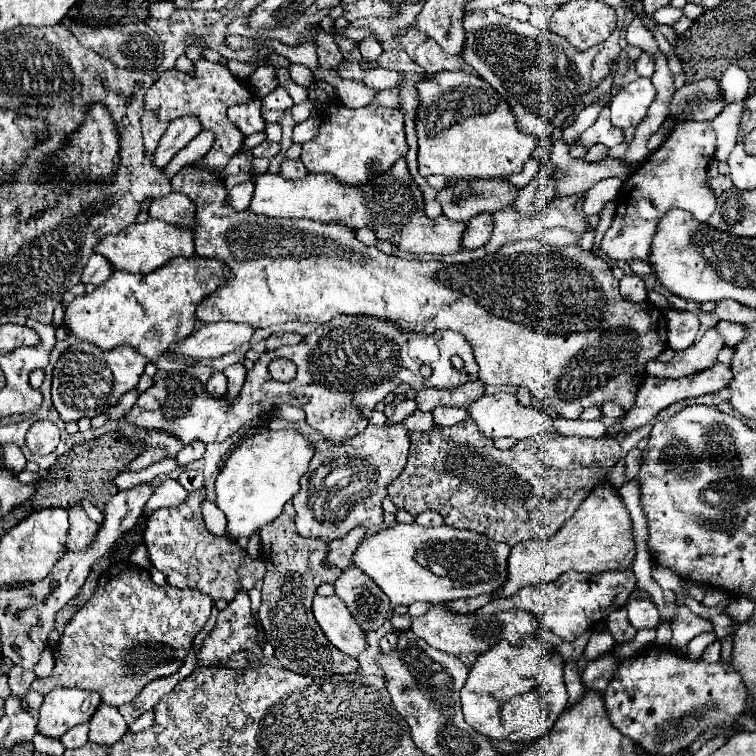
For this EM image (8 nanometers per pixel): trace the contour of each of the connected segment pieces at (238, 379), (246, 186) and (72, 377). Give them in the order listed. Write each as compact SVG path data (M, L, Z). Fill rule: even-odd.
M236 363L236 365L230 365L228 369L224 369L224 375L228 377L228 393L226 397L232 399L238 395L242 383L244 383L244 377L246 377L246 367L244 363Z
M244 181L240 185L234 185L228 191L228 203L232 203L232 207L236 211L246 211L250 199L252 199L252 181Z
M74 343L66 349L66 353L58 359L52 377L52 403L60 413L62 421L78 421L80 417L96 417L104 413L108 407L116 405L118 399L126 391L134 391L140 375L144 373L144 365L148 361L142 359L140 353L132 351L132 347L116 347L112 351L104 351L100 347L92 347L92 343Z

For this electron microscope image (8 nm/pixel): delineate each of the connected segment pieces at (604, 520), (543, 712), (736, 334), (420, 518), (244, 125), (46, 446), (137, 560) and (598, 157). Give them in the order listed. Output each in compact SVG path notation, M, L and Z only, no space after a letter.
M608 483L600 485L592 491L578 511L554 533L550 539L530 539L512 547L508 559L508 579L494 593L494 597L510 597L520 587L540 585L554 581L566 571L578 573L604 573L604 571L630 571L634 565L634 537L632 537L632 521L620 499L620 495L608 487Z
M526 637L518 647L510 645L508 641L498 643L490 651L478 655L476 663L472 665L468 679L460 691L460 703L464 719L484 737L496 741L516 741L516 743L532 743L534 739L546 735L556 719L564 713L568 705L568 693L564 685L564 661L556 649L544 643L540 637Z
M718 321L716 323L716 331L718 331L718 335L724 339L724 343L728 347L736 347L744 339L744 335L746 335L740 325L730 323L730 321Z
M424 511L424 513L416 515L416 523L422 527L438 527L444 523L444 519L436 511Z
M254 99L252 103L230 107L228 119L234 121L234 125L242 131L244 137L264 131L264 125L266 125L262 119L262 113L260 113L260 99Z
M36 421L26 433L26 447L38 455L52 453L58 441L60 441L60 431L52 421Z
M138 545L138 547L132 551L132 555L130 555L130 561L132 561L134 565L138 565L138 567L146 569L146 571L150 571L150 569L152 569L150 555L148 555L148 551L146 551L146 547L144 547L144 545Z
M592 145L592 147L588 149L588 153L584 155L584 161L596 163L596 161L602 161L602 159L606 159L606 157L608 157L608 147L604 147L604 145Z

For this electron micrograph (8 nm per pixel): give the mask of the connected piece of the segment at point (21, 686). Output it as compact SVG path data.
M14 665L8 673L8 685L12 689L12 695L18 695L18 697L24 695L30 689L34 679L36 679L34 671L28 671L28 669L22 669L22 667Z

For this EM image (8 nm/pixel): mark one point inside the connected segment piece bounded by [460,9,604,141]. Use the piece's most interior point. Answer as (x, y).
(544, 79)

